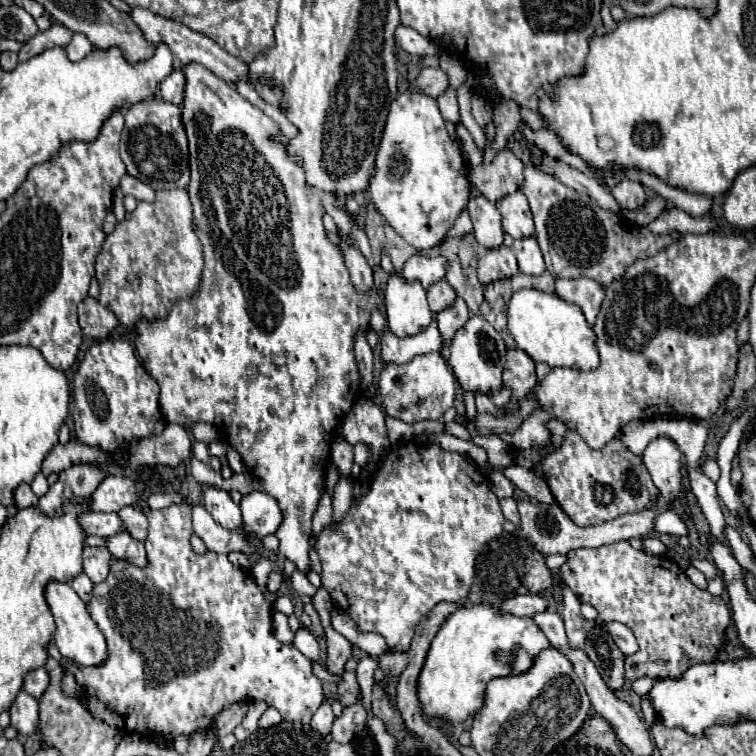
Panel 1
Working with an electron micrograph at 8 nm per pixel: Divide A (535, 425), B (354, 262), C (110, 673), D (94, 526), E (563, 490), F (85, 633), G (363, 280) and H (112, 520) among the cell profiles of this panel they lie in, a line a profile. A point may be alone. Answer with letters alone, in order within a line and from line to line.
A
B G
C
D H
E
F

